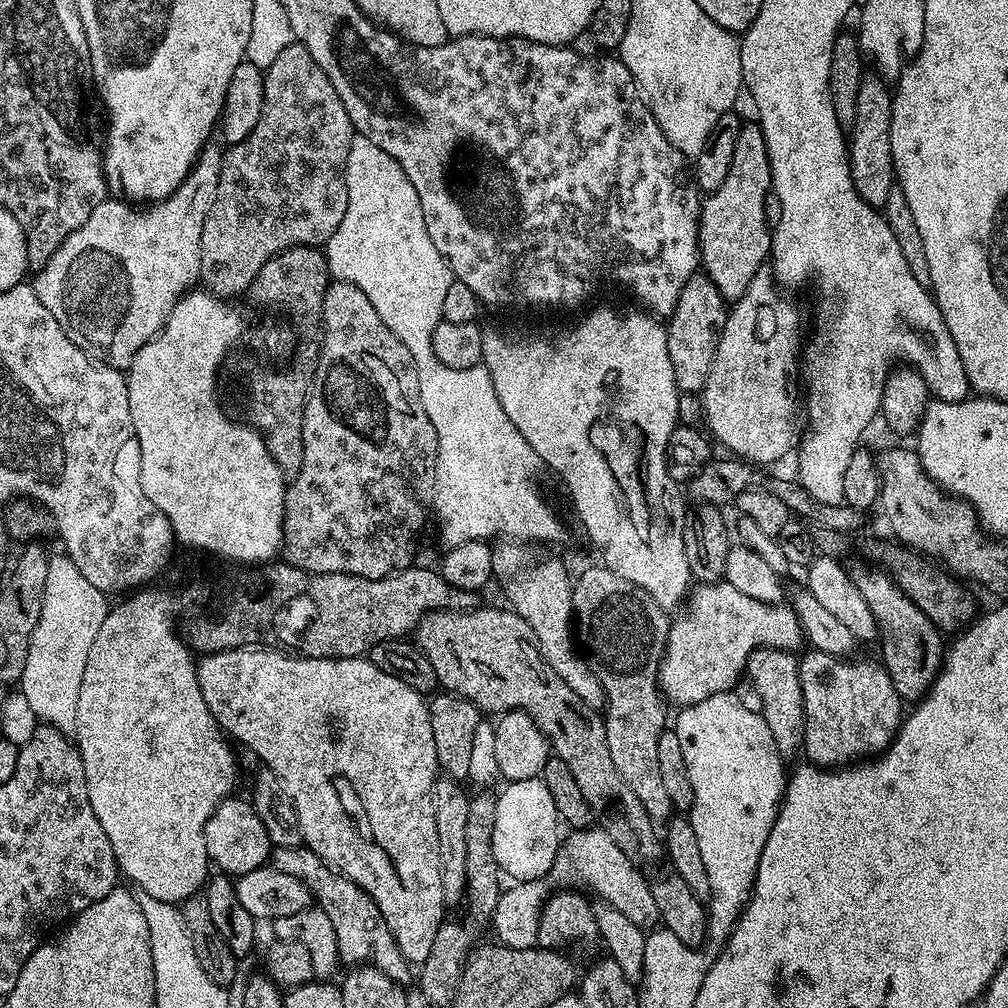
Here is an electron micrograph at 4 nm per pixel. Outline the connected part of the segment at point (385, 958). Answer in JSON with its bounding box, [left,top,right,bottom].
[270,846,410,985]

